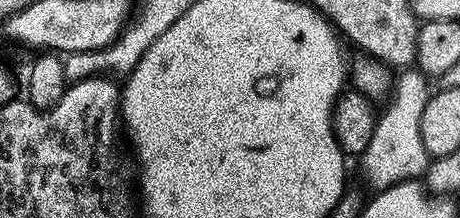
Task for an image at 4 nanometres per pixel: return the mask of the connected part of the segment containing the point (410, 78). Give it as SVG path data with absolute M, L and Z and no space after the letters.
M408 68L401 72L398 83L393 86L389 103L378 115L371 140L359 156L363 178L374 191L380 192L401 182L414 181L429 165L419 131L423 112L431 97L429 90L430 83Z

